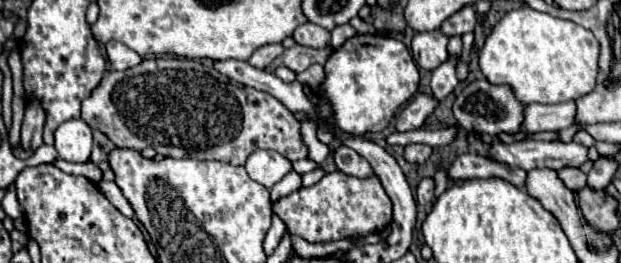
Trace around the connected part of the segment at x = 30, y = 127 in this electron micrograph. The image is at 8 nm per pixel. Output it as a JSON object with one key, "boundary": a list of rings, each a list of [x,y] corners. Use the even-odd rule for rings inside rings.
{"boundary":[[[28,101],[26,115],[22,121],[22,137],[20,145],[24,151],[36,151],[42,145],[42,127],[44,127],[44,111],[38,101]]]}

